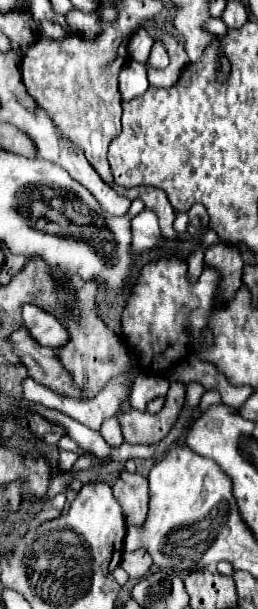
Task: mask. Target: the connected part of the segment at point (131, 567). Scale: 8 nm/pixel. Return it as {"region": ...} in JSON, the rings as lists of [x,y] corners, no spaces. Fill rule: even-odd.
{"region":[[[138,549],[131,553],[125,552],[120,565],[130,577],[138,579],[149,574],[152,563],[150,553],[146,553],[146,549]]]}

